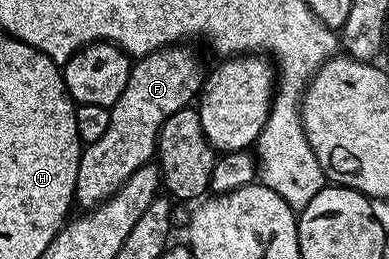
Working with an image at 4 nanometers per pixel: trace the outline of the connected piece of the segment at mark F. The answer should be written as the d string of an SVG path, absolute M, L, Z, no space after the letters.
M189 46L161 48L158 52L140 57L130 67L127 86L123 90L123 94L119 94L119 98L109 109L111 123L107 126L103 138L99 138L99 142L84 145L81 153L79 174L73 195L76 203L82 204L82 209L92 210L107 198L114 196L125 185L127 178L131 178L131 174L135 174L135 170L139 170L154 159L159 130L163 126L163 122L167 122L167 118L171 118L171 114L175 114L175 110L188 108L198 99L206 75L206 69L201 69L200 58L189 49Z

